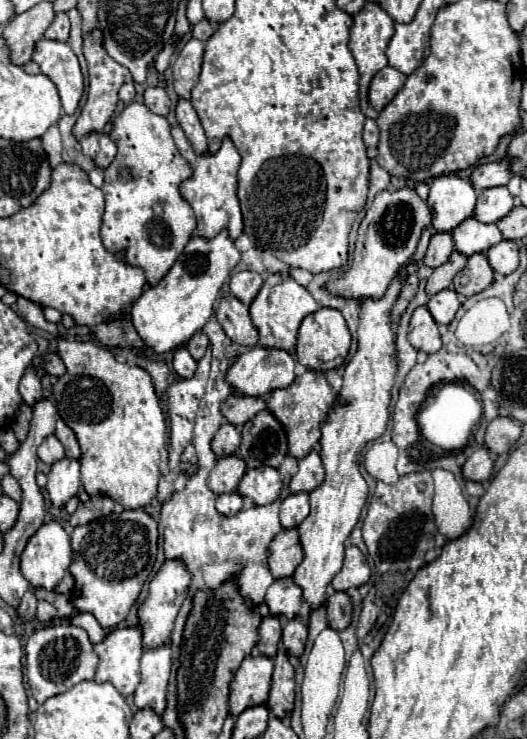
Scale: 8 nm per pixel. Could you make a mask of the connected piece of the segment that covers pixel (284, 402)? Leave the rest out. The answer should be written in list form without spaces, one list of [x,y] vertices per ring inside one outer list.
[[[303,368],[301,374],[287,388],[273,390],[267,398],[267,408],[275,414],[275,418],[285,426],[289,438],[289,454],[295,458],[307,456],[321,438],[321,422],[325,420],[335,396],[331,396],[331,386],[325,378],[325,372],[317,372]]]

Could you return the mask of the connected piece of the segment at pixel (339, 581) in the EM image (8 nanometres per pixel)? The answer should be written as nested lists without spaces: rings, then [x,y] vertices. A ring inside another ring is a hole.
[[[347,544],[345,548],[345,560],[343,560],[343,568],[335,574],[335,578],[331,580],[335,590],[347,590],[347,588],[359,588],[363,586],[371,576],[367,558],[363,556],[363,552],[357,546]]]

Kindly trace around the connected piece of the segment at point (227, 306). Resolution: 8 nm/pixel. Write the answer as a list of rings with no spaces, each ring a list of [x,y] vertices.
[[[225,296],[219,300],[215,308],[217,320],[223,326],[225,334],[231,338],[231,342],[241,346],[257,346],[259,344],[259,330],[253,326],[249,308],[237,300],[235,296]]]

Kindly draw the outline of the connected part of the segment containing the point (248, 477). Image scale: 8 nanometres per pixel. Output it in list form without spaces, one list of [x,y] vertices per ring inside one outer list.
[[[271,466],[263,468],[249,468],[237,486],[237,492],[243,496],[253,498],[255,504],[269,504],[279,498],[283,488],[281,472]]]

